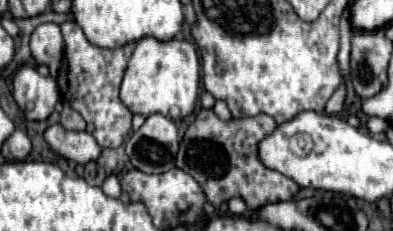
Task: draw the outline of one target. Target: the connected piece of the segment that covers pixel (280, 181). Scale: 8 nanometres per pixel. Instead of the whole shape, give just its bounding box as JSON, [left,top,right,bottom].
[176,109,300,211]

